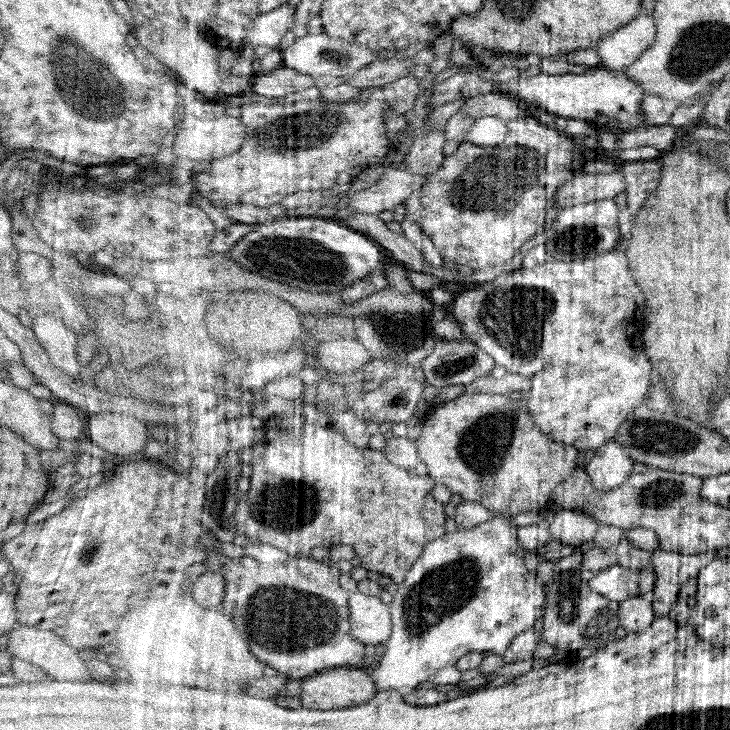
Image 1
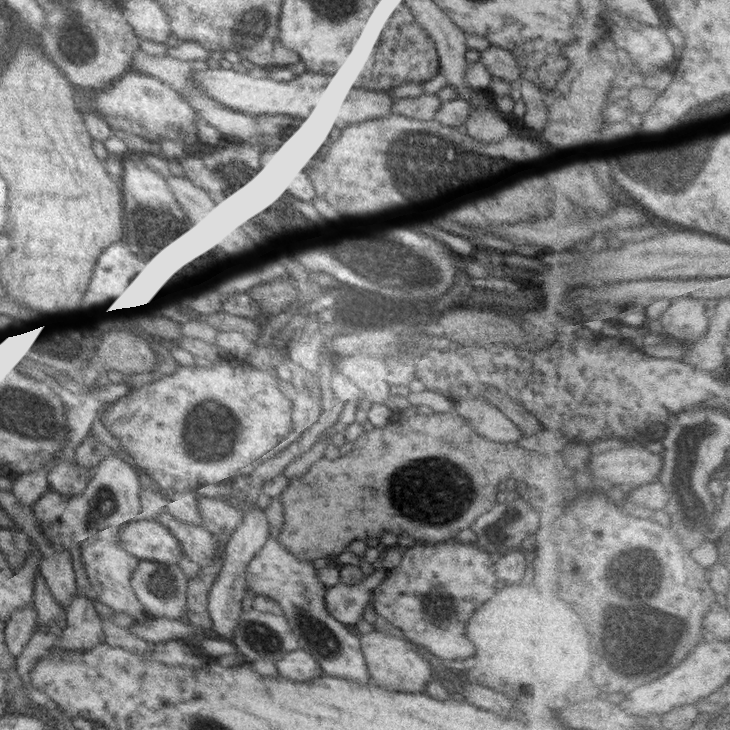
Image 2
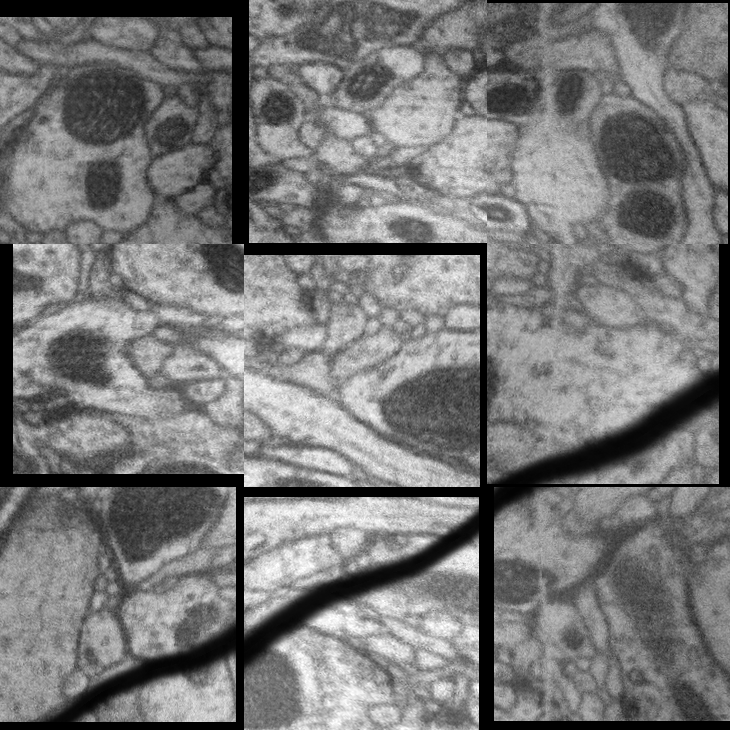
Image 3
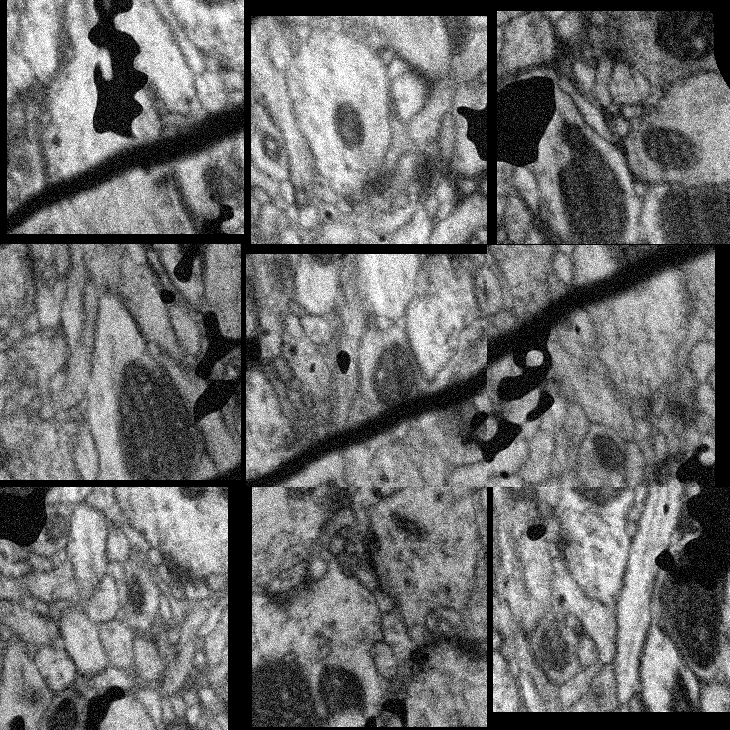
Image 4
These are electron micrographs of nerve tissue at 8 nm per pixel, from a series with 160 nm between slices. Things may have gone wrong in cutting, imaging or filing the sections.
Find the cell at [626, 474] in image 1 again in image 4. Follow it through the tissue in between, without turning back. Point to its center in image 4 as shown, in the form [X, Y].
[304, 674]

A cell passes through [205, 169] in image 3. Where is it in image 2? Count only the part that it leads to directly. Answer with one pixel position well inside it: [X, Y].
[150, 539]

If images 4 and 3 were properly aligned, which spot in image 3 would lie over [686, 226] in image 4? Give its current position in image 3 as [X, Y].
[261, 666]

